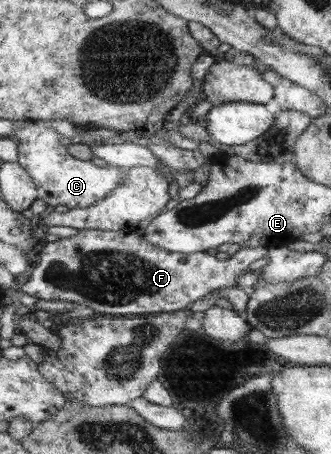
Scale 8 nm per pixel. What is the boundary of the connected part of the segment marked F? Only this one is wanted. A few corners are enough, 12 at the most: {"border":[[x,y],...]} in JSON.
{"border":[[136,231],[43,243],[20,290],[101,315],[181,312],[236,285],[222,260]]}

